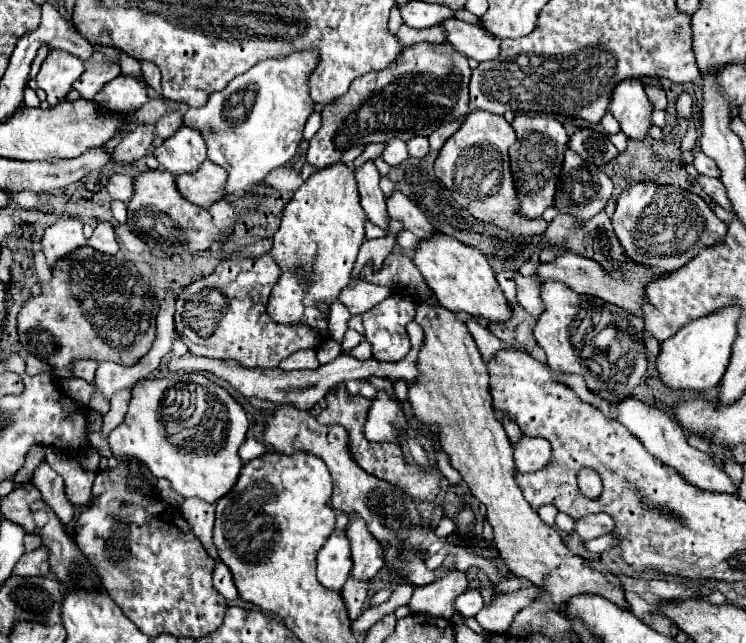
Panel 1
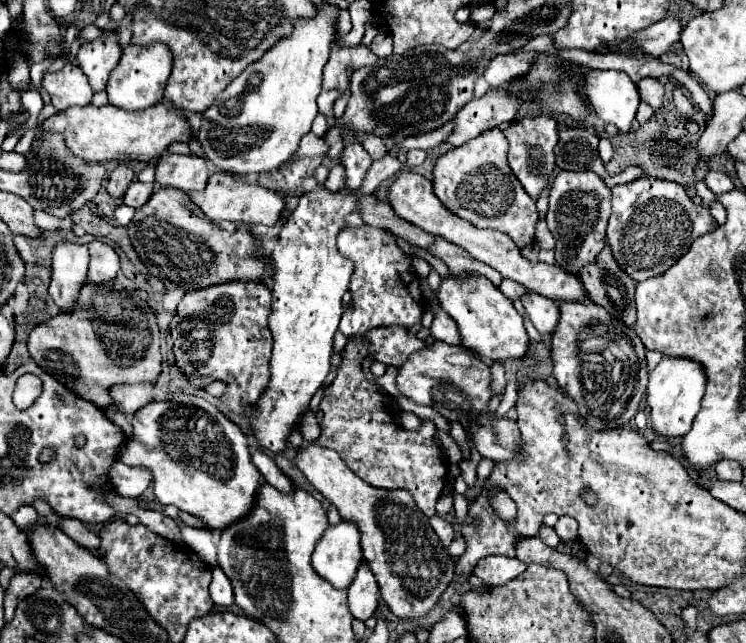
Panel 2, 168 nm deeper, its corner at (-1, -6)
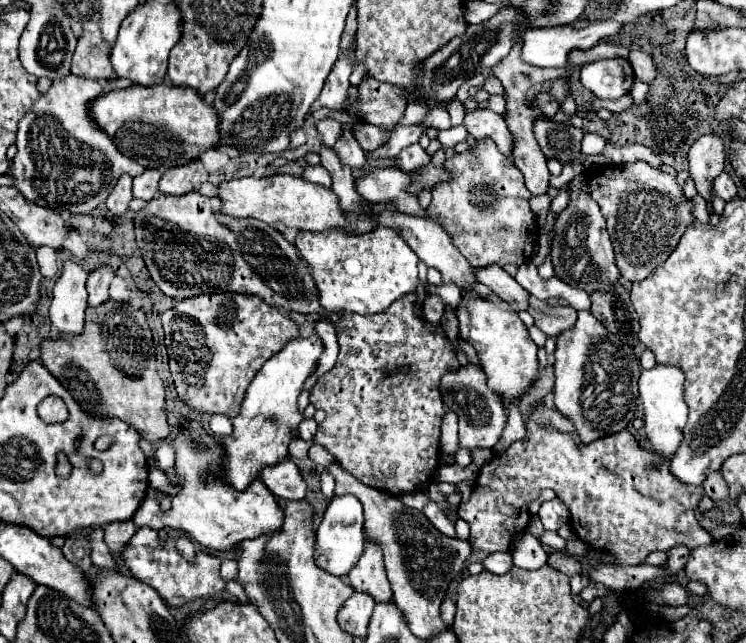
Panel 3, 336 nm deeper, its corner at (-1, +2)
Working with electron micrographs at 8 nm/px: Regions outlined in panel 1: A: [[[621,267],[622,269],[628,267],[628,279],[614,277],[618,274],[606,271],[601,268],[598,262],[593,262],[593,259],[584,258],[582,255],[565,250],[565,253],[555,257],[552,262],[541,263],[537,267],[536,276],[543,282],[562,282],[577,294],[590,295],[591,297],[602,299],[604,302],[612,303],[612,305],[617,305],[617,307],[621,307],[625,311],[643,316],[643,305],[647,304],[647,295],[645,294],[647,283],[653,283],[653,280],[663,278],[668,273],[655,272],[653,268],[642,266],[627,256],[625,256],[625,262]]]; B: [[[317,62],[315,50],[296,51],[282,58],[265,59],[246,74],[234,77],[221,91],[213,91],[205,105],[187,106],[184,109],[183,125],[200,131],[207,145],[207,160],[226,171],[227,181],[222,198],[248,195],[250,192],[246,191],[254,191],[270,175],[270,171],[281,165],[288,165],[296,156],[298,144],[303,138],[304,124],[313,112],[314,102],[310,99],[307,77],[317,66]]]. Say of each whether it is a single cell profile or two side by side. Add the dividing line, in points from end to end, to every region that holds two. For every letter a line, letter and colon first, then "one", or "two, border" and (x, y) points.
A: one
B: one

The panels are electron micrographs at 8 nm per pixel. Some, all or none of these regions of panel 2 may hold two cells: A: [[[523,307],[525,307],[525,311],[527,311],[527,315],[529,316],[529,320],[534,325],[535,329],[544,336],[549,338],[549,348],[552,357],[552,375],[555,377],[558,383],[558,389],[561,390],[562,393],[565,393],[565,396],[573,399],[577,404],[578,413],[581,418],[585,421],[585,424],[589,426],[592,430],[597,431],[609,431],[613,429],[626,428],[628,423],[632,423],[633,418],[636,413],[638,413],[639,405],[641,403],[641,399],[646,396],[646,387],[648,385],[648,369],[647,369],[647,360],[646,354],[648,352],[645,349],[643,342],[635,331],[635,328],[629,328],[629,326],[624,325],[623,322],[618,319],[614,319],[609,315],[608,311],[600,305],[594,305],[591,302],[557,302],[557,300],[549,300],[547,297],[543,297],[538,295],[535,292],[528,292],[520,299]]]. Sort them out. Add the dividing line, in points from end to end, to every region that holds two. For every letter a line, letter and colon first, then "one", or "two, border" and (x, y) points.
A: two, border (559, 303), (557, 306), (559, 309), (558, 321), (548, 337)

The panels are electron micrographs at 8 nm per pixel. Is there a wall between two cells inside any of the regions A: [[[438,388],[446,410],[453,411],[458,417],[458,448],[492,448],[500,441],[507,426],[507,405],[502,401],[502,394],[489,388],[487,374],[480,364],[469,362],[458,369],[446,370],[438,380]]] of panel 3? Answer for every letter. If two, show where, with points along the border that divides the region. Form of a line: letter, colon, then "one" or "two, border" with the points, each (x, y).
A: one

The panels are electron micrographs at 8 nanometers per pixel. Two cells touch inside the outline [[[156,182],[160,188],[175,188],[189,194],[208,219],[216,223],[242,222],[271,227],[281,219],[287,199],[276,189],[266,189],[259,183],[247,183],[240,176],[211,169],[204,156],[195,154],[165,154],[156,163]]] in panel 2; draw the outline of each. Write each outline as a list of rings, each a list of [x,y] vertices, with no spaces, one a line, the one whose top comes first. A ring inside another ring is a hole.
[[[165,154],[155,167],[156,185],[187,194],[205,189],[212,171],[206,158],[195,154]]]
[[[217,170],[211,171],[205,189],[191,193],[189,197],[208,219],[216,223],[230,221],[271,227],[281,219],[287,206],[287,199],[276,189],[266,189],[259,183],[247,183],[240,176]]]

